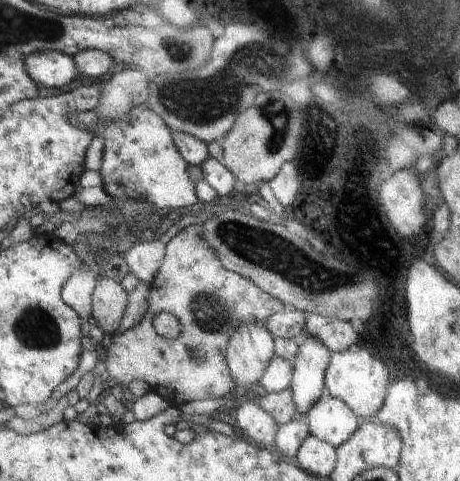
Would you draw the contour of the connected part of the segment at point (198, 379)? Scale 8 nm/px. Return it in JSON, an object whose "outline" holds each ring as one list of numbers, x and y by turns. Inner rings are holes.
{"outline":[[194,223,183,227,167,244,166,244,166,255,163,261,163,266,157,273,157,276,153,279,150,284,150,305,148,308,148,314,141,321,140,325,135,326,135,328,126,330,122,333,117,333,112,338,112,343,106,347,101,355,100,367,103,375,112,377,115,384,120,385,124,389,128,387,128,384,132,380,142,380,147,384,150,390,159,393,163,398,166,398,172,406,181,406,182,404,187,404,187,402,193,402,193,400,205,400,207,398,219,398,222,400,227,396,227,394,235,394,238,390,238,384,236,380,232,377,230,366,227,363,226,352,228,350,228,344,230,338,234,335,236,330,244,324,244,322,253,322,253,318,257,320,263,320,267,322,274,314,282,313,286,309,286,304,278,298,275,298,272,294,265,292,257,283,253,282,250,278,245,278,241,276,238,272,229,270,228,267,221,262,218,257,218,252,209,244,206,243,204,239,204,223],[162,312,168,312,174,314,179,322,182,324,181,334,175,340,169,340,164,336,161,336,157,329,154,327,154,318,160,315],[194,351,202,351,204,355,200,359,194,357]]}

